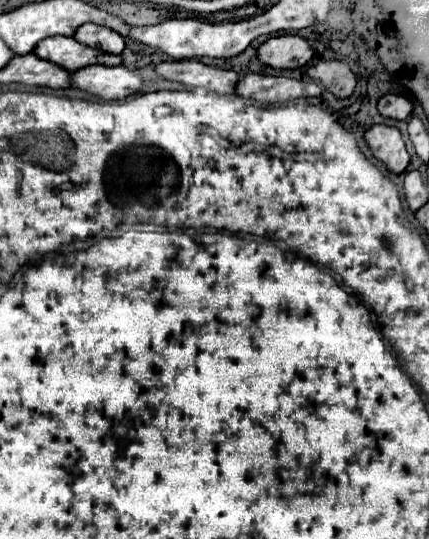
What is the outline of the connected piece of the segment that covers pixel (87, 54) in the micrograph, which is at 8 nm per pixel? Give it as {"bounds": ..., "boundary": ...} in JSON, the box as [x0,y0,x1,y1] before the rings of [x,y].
{"bounds":[33,37,97,73],"boundary":[[[47,37],[45,41],[37,43],[33,53],[37,53],[37,57],[45,57],[45,61],[61,65],[63,69],[69,69],[69,73],[93,65],[97,57],[95,49],[81,45],[73,37]]]}

